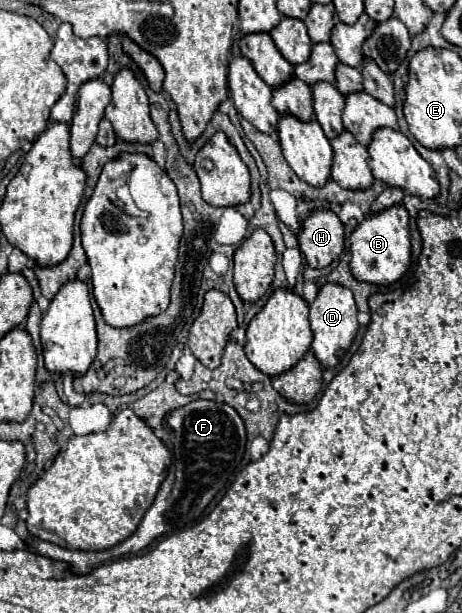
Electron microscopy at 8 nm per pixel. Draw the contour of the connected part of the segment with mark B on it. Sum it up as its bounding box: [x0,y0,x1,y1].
[351,205,411,285]

